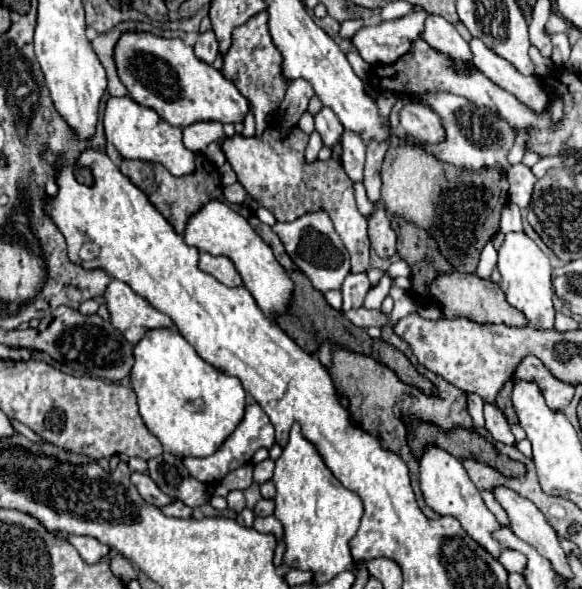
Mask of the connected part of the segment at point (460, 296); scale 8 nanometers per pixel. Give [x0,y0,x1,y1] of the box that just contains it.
[431,272,529,326]

